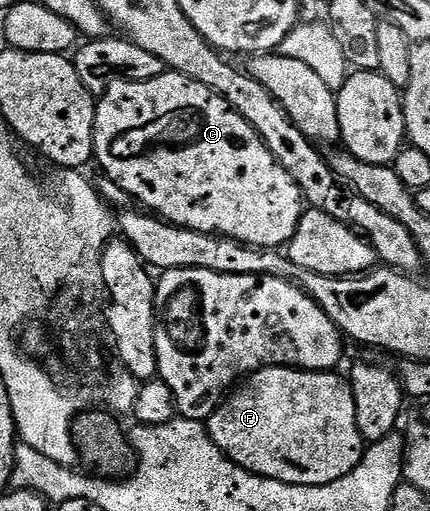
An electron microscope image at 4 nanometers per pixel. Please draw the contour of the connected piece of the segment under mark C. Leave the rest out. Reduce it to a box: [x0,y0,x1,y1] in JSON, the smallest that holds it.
[94,71,305,249]

